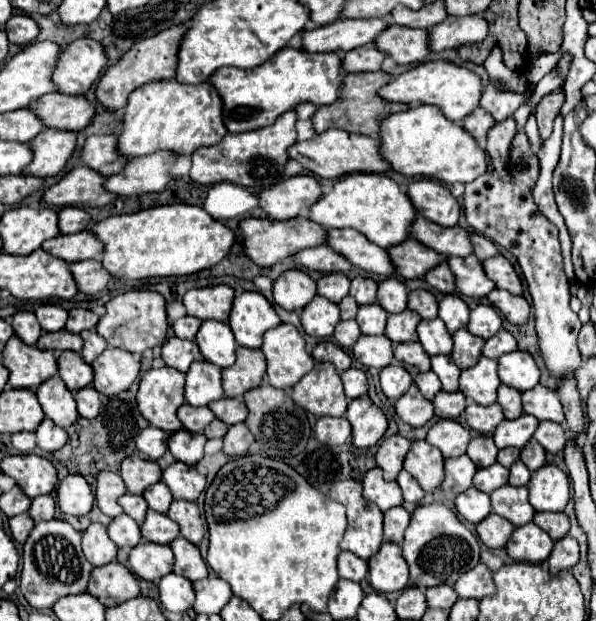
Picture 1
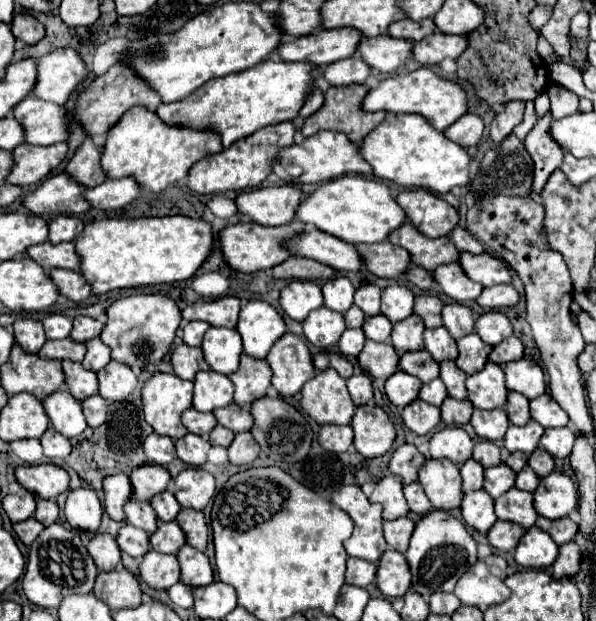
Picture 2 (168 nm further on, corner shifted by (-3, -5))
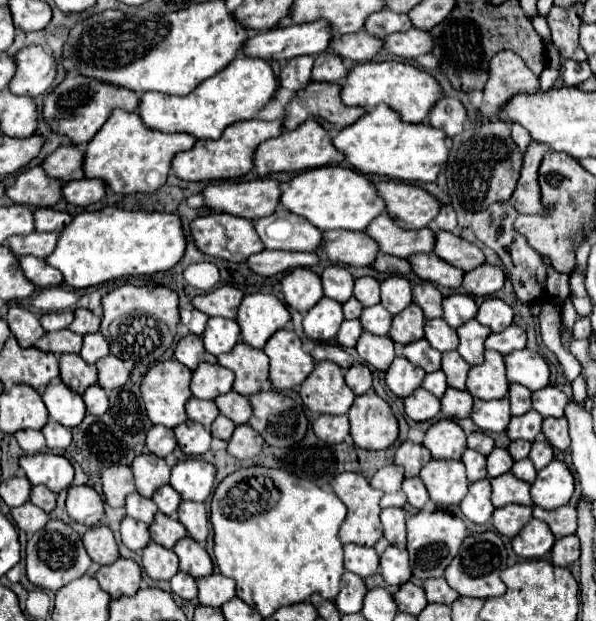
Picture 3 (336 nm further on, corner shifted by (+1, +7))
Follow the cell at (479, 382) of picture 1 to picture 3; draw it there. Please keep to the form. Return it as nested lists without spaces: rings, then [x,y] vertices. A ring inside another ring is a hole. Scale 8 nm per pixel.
[[[485,350],[485,362],[473,366],[467,378],[467,390],[481,400],[497,400],[507,396],[509,382],[505,378],[505,362],[499,352]]]

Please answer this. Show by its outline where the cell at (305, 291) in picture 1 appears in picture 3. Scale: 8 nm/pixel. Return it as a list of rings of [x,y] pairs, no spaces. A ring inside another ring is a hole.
[[[295,268],[287,272],[281,280],[281,286],[285,302],[301,314],[305,314],[323,298],[321,278],[309,268]]]

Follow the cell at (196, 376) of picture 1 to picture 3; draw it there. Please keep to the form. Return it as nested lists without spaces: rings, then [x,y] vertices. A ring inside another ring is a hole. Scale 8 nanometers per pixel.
[[[201,362],[193,372],[191,392],[195,398],[215,400],[219,394],[225,394],[225,390],[233,390],[233,378],[233,372],[225,370],[219,364]]]

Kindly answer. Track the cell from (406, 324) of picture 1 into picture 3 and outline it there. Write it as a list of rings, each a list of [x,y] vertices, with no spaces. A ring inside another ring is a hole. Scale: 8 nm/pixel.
[[[409,304],[409,308],[393,316],[393,326],[389,336],[399,344],[411,344],[423,338],[423,326],[425,326],[423,310],[417,304]]]

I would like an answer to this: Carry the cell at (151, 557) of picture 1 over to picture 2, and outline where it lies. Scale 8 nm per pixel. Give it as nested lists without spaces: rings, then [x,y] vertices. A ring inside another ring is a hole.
[[[149,550],[139,562],[141,578],[147,586],[155,590],[167,590],[175,582],[179,582],[179,562],[175,554],[161,554],[157,550]]]

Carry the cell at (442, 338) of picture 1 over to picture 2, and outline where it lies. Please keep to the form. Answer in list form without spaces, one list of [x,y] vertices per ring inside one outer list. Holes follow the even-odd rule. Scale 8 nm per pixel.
[[[445,326],[425,330],[423,340],[425,340],[425,348],[433,356],[433,360],[443,362],[443,360],[455,360],[457,358],[457,342],[449,336]]]

